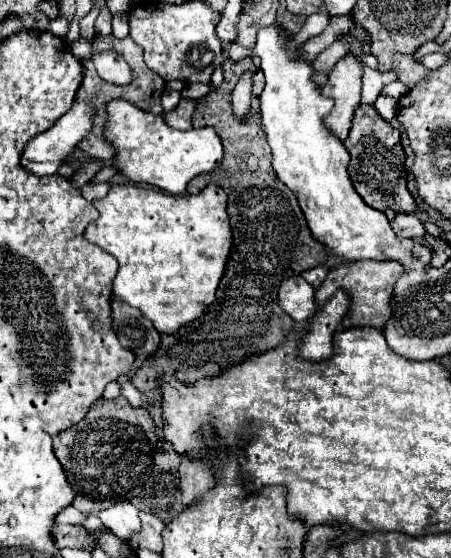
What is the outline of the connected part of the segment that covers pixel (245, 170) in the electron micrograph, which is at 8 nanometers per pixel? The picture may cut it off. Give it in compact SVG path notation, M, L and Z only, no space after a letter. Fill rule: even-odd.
M246 57L240 63L226 59L222 71L224 83L196 101L192 127L210 125L216 129L224 145L224 161L220 171L206 173L204 177L190 181L188 193L196 193L196 189L202 189L208 183L216 183L226 191L234 245L216 291L216 301L188 327L182 327L172 335L162 335L158 351L146 359L130 379L140 391L158 389L160 385L156 379L162 373L174 375L184 383L194 383L202 377L214 377L238 361L280 345L294 329L292 317L288 317L278 305L278 287L282 279L300 275L302 271L314 269L326 261L326 247L312 239L296 195L278 181L272 169L272 153L268 149L258 111L259 97L265 85L262 69ZM242 73L250 73L253 80L252 117L246 117L246 121L236 119L230 105L230 93Z

